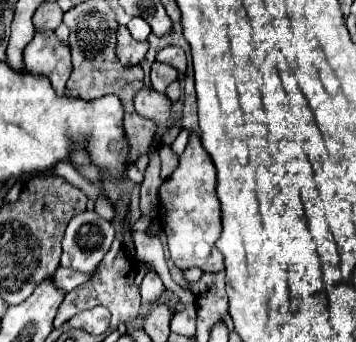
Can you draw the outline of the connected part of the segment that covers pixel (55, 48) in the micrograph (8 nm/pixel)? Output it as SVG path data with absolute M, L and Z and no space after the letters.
M35 33L35 39L27 45L27 51L25 51L25 69L31 73L31 75L43 75L51 81L51 87L55 89L57 95L65 95L65 83L71 75L71 53L69 53L69 47L65 43L61 43L55 33Z

